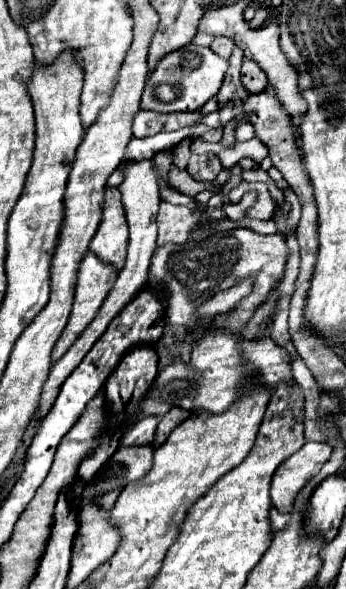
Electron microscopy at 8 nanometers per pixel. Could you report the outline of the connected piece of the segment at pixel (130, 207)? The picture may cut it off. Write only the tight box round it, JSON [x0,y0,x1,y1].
[39,160,159,416]

